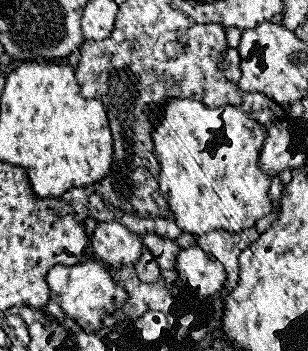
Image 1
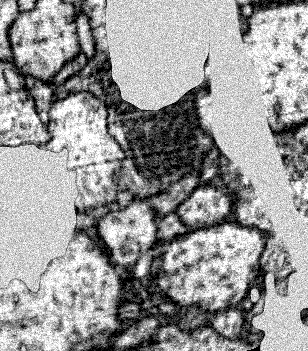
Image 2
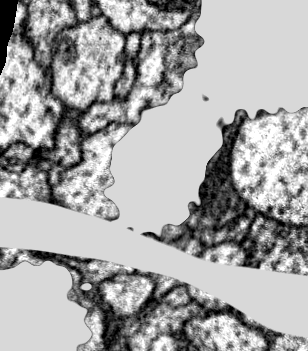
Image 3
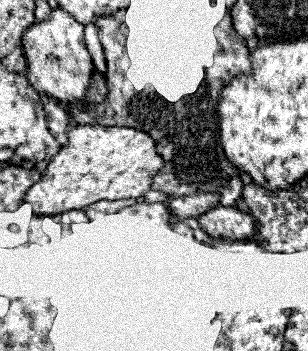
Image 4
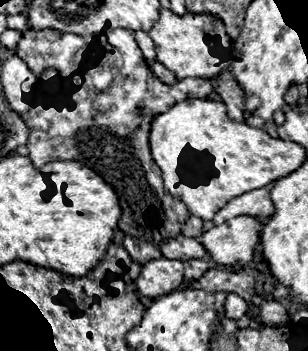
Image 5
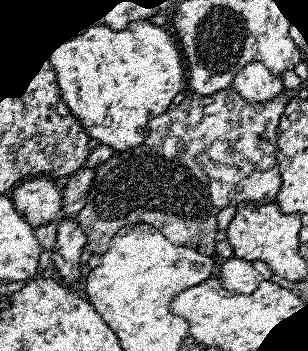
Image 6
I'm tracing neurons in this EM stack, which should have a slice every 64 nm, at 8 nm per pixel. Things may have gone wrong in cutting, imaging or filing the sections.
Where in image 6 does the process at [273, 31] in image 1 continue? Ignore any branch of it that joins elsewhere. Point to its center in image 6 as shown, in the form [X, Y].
[259, 234]

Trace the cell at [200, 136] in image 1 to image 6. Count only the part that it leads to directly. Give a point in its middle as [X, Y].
[134, 283]

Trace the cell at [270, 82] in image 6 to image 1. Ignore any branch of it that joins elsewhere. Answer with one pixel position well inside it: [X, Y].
[99, 18]

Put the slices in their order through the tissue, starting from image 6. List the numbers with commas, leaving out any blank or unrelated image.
6, 2, 4, 5, 3, 1

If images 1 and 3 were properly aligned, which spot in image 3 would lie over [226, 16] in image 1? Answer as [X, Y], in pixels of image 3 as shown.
[141, 17]

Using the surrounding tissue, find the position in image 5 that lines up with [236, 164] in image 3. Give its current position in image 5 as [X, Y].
[107, 187]

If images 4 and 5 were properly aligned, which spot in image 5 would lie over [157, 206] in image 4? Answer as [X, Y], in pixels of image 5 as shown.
[202, 239]

